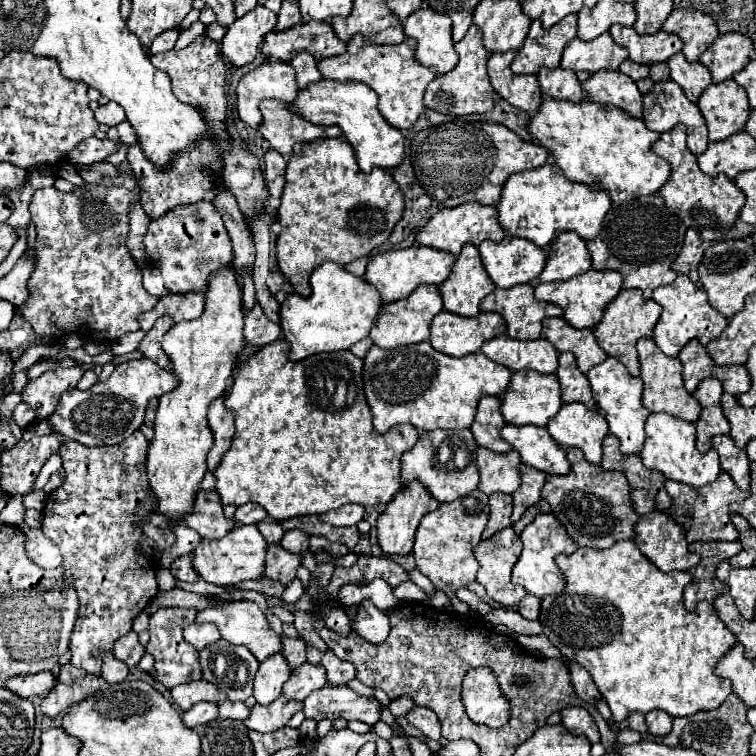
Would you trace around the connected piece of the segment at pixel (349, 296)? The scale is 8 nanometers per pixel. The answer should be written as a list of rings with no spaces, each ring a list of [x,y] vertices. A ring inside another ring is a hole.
[[[325,262],[311,274],[311,296],[303,298],[295,292],[287,294],[281,302],[279,318],[285,340],[291,344],[289,358],[299,362],[307,356],[319,352],[349,350],[361,338],[369,336],[369,330],[381,308],[381,298],[375,288],[371,288],[363,278],[349,274],[343,266],[335,262]]]

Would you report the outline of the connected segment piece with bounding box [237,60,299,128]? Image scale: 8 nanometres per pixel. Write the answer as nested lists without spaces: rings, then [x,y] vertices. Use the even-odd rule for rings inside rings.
[[[263,62],[259,68],[247,72],[237,84],[237,114],[247,126],[257,128],[261,122],[259,102],[265,98],[285,100],[285,96],[297,94],[295,70],[289,62]]]

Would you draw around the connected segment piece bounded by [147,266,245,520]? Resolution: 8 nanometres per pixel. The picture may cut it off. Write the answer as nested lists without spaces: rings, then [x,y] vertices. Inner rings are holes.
[[[231,266],[215,270],[207,280],[205,290],[205,310],[199,318],[173,324],[165,336],[163,336],[163,350],[169,356],[173,364],[173,374],[179,378],[179,386],[171,392],[165,392],[159,396],[157,406],[157,418],[155,418],[155,436],[149,444],[149,456],[147,456],[147,474],[149,484],[157,494],[157,512],[165,514],[167,520],[181,520],[183,514],[187,514],[193,508],[195,494],[199,490],[201,478],[207,472],[207,450],[213,444],[211,430],[207,426],[207,410],[213,400],[223,396],[227,392],[227,382],[235,370],[235,362],[239,354],[243,352],[245,338],[243,338],[243,308],[241,308],[241,286],[235,278],[235,270]]]

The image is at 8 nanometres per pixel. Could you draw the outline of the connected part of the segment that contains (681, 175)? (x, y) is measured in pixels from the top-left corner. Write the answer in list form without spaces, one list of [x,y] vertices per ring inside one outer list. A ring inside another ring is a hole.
[[[677,124],[669,132],[661,134],[651,150],[671,164],[671,176],[657,192],[665,200],[665,206],[675,210],[685,226],[699,230],[699,236],[707,242],[719,240],[725,232],[729,232],[739,216],[739,210],[745,204],[745,194],[727,176],[719,174],[717,178],[711,178],[701,172],[697,156],[687,150],[683,124]]]

